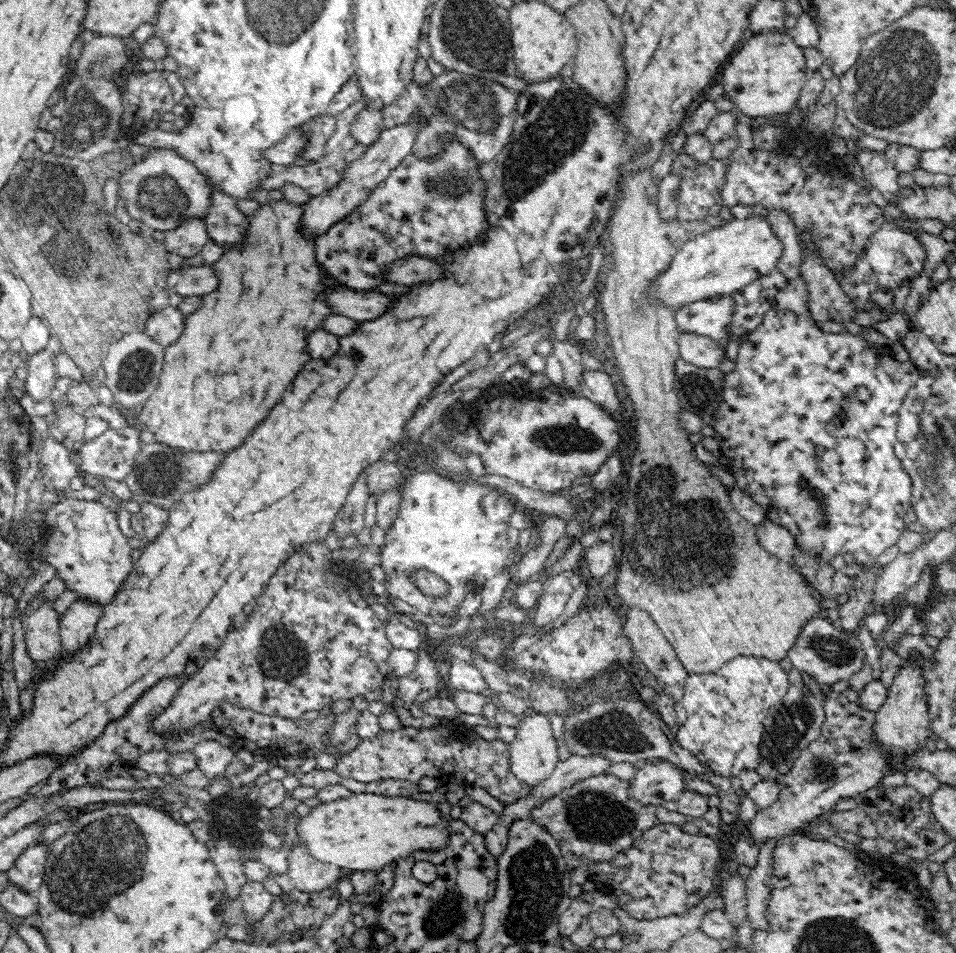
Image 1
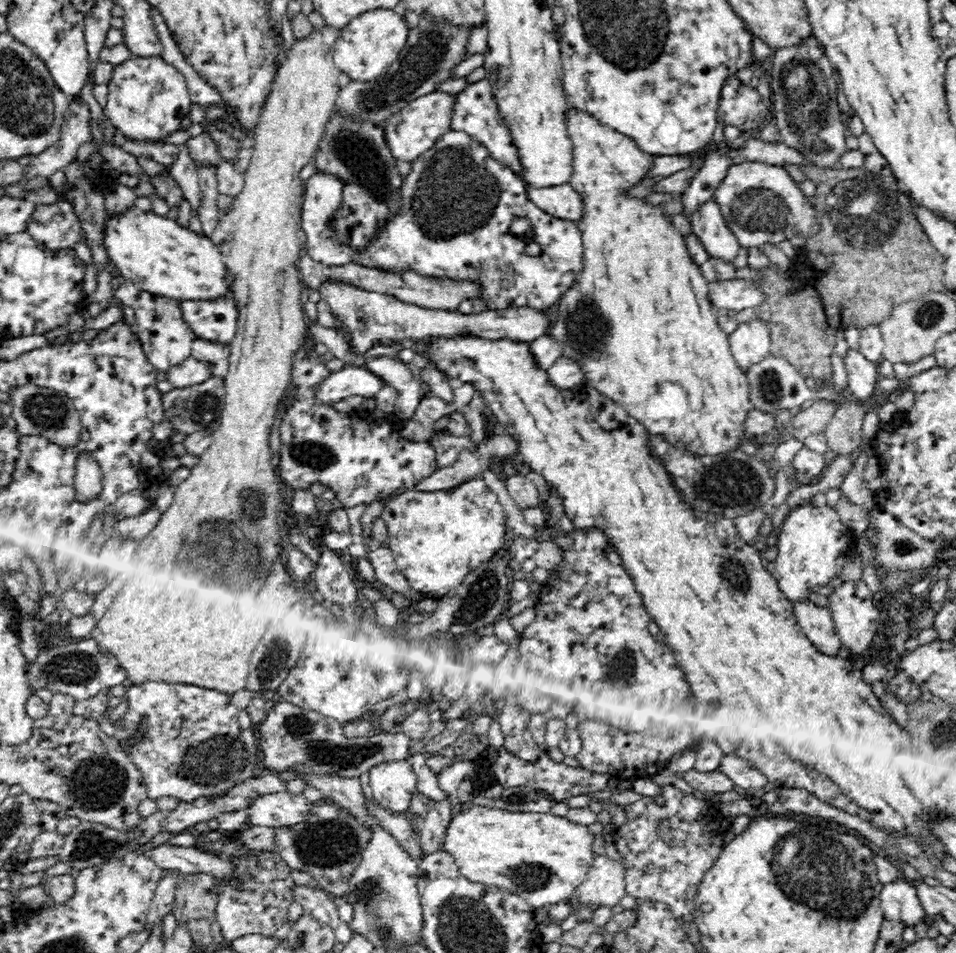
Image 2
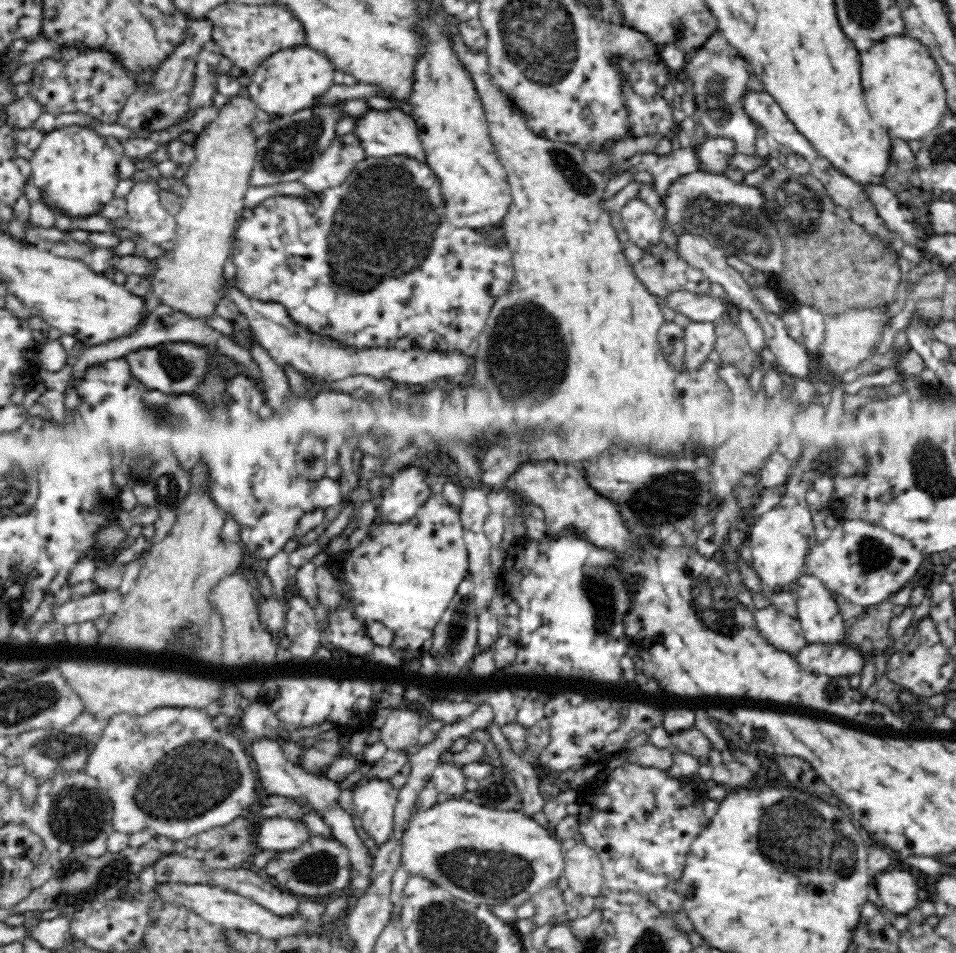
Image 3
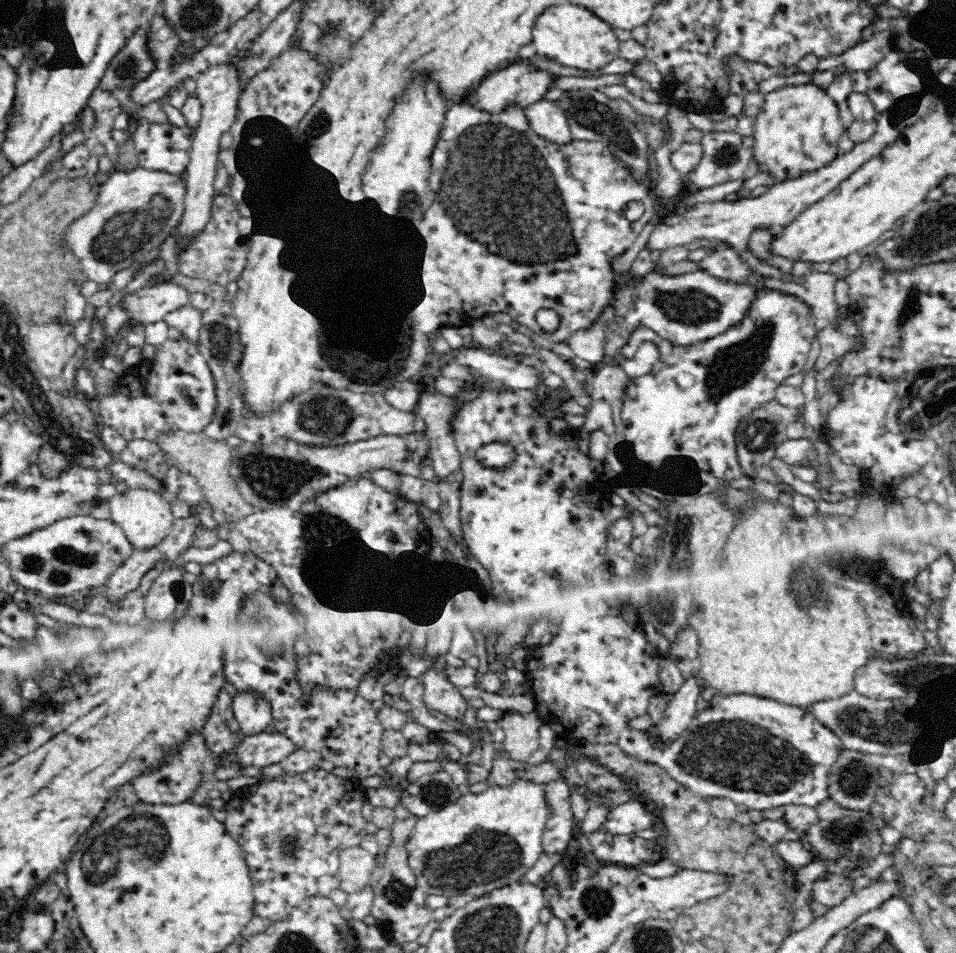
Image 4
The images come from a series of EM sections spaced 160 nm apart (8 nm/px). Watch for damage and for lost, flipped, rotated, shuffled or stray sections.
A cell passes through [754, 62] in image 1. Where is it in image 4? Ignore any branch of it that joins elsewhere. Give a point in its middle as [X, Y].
[798, 130]

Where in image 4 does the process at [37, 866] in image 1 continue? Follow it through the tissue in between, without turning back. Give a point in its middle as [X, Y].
[37, 928]

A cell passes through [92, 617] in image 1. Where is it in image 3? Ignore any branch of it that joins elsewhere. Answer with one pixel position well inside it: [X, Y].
[785, 633]

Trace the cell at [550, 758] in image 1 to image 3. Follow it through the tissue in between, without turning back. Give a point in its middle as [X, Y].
[376, 803]

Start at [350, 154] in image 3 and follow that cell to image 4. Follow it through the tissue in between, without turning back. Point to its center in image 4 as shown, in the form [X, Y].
[546, 118]

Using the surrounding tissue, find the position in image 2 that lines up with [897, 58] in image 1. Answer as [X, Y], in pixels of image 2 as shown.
[10, 68]

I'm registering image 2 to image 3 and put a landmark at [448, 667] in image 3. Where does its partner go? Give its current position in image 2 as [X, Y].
[473, 614]

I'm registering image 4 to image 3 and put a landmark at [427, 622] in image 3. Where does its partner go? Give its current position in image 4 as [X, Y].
[498, 572]

